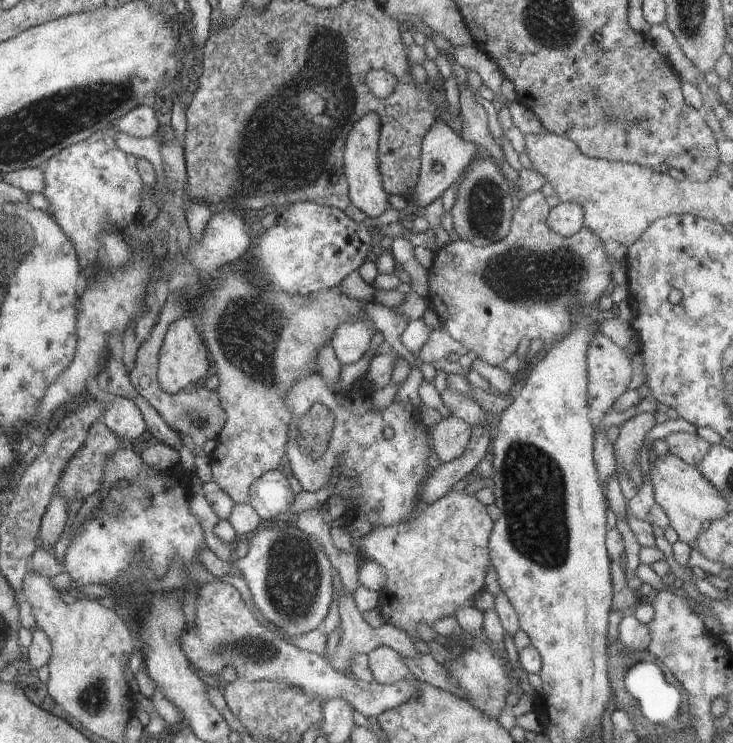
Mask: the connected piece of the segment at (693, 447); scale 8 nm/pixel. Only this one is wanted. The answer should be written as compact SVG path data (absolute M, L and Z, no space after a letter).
M672 432L664 438L668 446L668 454L678 456L689 466L696 466L704 460L704 456L710 450L710 444L702 439L697 433Z

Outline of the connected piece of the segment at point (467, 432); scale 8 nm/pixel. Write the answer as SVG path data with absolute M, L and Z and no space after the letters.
M444 415L443 420L432 430L432 446L442 463L460 458L471 438L471 428L460 418Z

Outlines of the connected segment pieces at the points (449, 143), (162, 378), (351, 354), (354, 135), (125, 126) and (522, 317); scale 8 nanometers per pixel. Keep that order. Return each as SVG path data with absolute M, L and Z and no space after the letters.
M442 120L436 122L423 137L421 145L421 172L419 174L414 198L409 206L410 214L422 213L423 208L434 202L463 175L464 170L476 160L478 153L484 153L480 147L472 142L464 142L457 132L452 131Z
M185 317L168 326L165 341L158 356L157 380L160 388L168 394L178 394L187 387L198 384L211 366L209 353L196 323Z
M360 318L340 324L334 330L331 346L341 366L358 362L368 350L374 334L370 324Z
M376 112L362 116L346 138L343 155L343 170L349 186L349 200L368 217L380 217L390 208L390 194L382 188L382 174L378 170L380 144L380 118Z
M140 105L114 123L112 130L134 138L154 138L158 128L159 122L155 110Z
M541 190L519 196L506 238L483 248L461 240L452 242L439 248L427 270L430 306L440 316L445 332L469 354L491 366L502 366L516 353L523 338L544 341L547 347L555 344L572 332L572 314L588 317L594 301L611 291L613 266L606 252L610 246L585 227L572 236L552 232L546 224L550 210Z

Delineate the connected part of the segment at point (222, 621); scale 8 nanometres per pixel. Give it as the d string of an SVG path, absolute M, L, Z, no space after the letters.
M222 580L200 586L197 594L194 628L185 626L179 636L179 643L189 664L204 674L218 678L220 682L222 670L227 665L233 665L238 678L246 678L250 682L284 680L290 686L298 686L304 694L324 702L332 698L342 698L352 709L368 719L412 698L418 698L420 694L418 688L423 682L413 675L395 684L384 685L376 682L366 684L351 675L345 677L336 672L323 657L290 645L276 631L260 626L258 619L246 607L240 592Z

